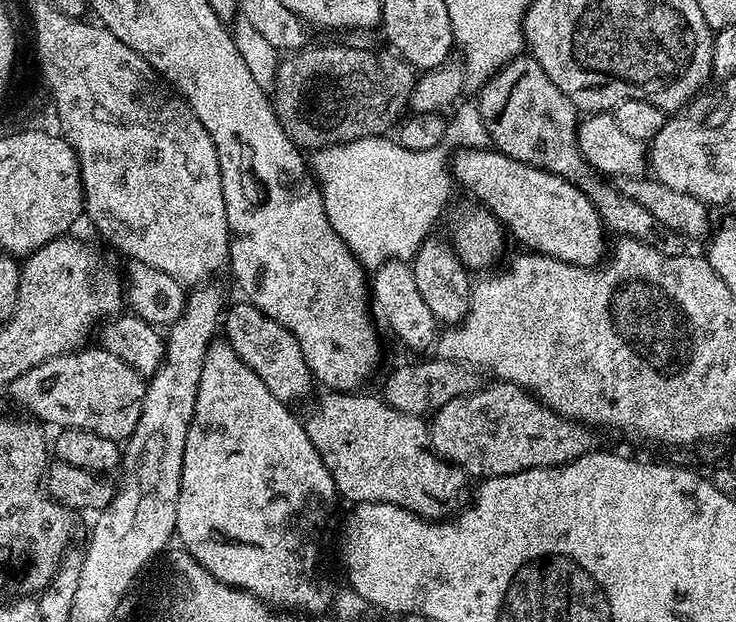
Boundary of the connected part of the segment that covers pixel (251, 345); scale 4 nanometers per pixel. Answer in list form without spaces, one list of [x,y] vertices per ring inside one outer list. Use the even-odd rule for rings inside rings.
[[[239,303],[232,309],[229,307],[223,317],[223,339],[228,341],[234,354],[238,354],[238,358],[242,358],[242,362],[246,362],[246,366],[250,366],[250,370],[254,370],[254,374],[258,374],[258,378],[266,382],[266,390],[270,390],[274,398],[285,402],[306,399],[314,389],[314,377],[306,366],[302,346],[298,346],[294,334],[274,322],[274,318],[262,314],[262,310],[258,310],[253,304]]]

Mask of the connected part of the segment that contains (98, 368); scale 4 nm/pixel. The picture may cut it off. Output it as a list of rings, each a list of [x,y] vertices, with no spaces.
[[[85,346],[50,358],[26,370],[26,374],[18,374],[18,378],[7,385],[6,392],[28,411],[25,413],[45,425],[56,424],[57,429],[90,430],[102,434],[102,438],[124,442],[132,435],[134,426],[138,426],[145,387],[145,377],[122,362],[122,358],[99,346]]]

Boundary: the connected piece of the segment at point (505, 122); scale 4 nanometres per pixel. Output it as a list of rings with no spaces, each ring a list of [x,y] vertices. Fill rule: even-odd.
[[[521,54],[508,61],[500,71],[488,77],[483,85],[484,93],[478,99],[478,107],[482,118],[488,127],[488,135],[491,143],[501,152],[505,152],[510,158],[514,158],[523,164],[529,164],[535,168],[541,168],[547,172],[558,174],[566,178],[575,188],[582,189],[590,198],[590,202],[598,210],[601,220],[604,221],[605,229],[612,228],[619,237],[629,240],[641,240],[651,244],[659,253],[680,256],[685,253],[685,237],[670,226],[660,224],[654,215],[650,214],[646,207],[640,205],[626,194],[619,191],[615,183],[609,182],[595,168],[591,168],[586,162],[586,158],[580,153],[576,129],[578,127],[578,110],[566,94],[562,94],[554,82],[546,76],[542,66],[531,54]]]

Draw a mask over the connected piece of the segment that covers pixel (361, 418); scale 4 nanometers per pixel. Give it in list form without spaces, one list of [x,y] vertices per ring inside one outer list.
[[[331,390],[325,391],[323,393],[325,396],[321,398],[320,401],[317,402],[316,405],[313,406],[312,409],[308,412],[308,417],[305,415],[303,417],[302,423],[304,425],[304,429],[306,430],[306,434],[310,438],[310,442],[314,442],[314,450],[318,450],[318,454],[322,458],[322,462],[326,462],[326,470],[330,470],[330,478],[334,478],[334,486],[336,487],[337,493],[341,497],[344,496],[348,500],[352,500],[351,503],[353,505],[357,504],[369,504],[370,502],[382,502],[383,504],[397,504],[398,506],[402,506],[406,510],[410,510],[413,512],[416,516],[423,516],[425,520],[442,520],[445,518],[452,518],[455,517],[456,513],[461,511],[469,503],[470,500],[470,488],[468,492],[468,483],[470,483],[470,477],[467,472],[464,471],[464,469],[459,468],[457,464],[450,464],[447,460],[444,459],[443,456],[436,455],[435,452],[432,451],[431,447],[429,447],[430,444],[430,428],[427,423],[421,417],[415,416],[414,414],[410,414],[409,412],[403,412],[402,410],[398,410],[394,406],[390,406],[387,404],[387,402],[382,399],[379,395],[376,396],[360,396],[364,394],[357,394],[356,392],[334,392]]]

